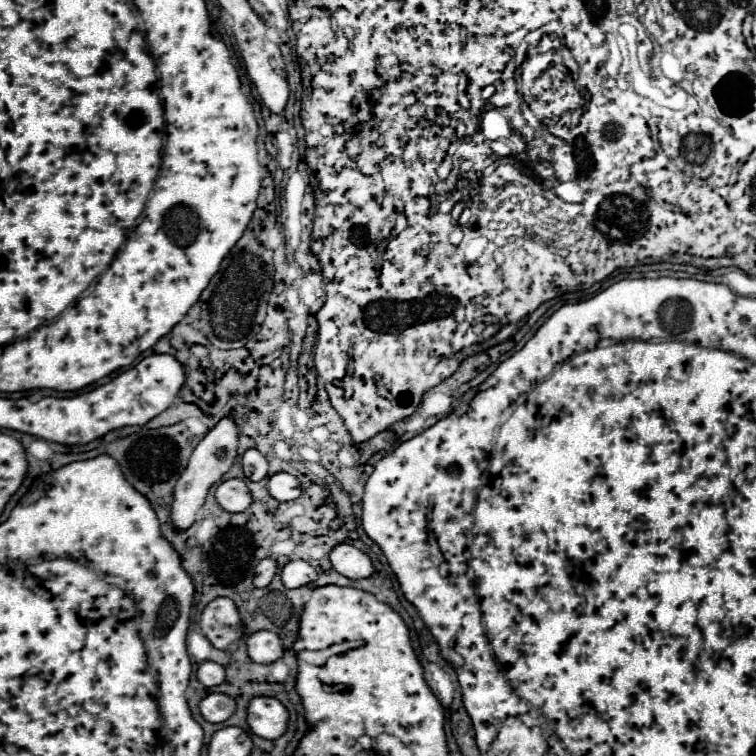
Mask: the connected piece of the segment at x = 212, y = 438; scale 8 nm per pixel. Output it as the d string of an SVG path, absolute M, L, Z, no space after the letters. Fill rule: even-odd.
M223 417L195 447L195 451L189 457L187 469L183 471L183 475L179 477L177 485L175 485L175 501L173 501L173 509L171 509L171 519L175 529L187 529L195 523L197 519L197 511L203 507L205 497L209 493L209 487L215 485L235 463L237 457L237 439L239 439L239 429L235 425L235 419Z

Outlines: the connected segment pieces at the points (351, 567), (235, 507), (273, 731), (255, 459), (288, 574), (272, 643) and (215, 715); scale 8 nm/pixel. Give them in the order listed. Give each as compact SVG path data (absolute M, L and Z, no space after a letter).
M345 543L337 545L331 551L329 559L331 559L333 569L349 579L365 579L373 575L371 559L353 545L345 545Z
M227 479L227 481L223 481L217 487L215 497L217 497L219 507L227 509L229 513L245 511L251 505L251 501L253 501L247 483L241 481L241 479Z
M255 697L247 709L247 723L253 735L277 739L287 731L289 711L275 697Z
M257 449L245 451L241 463L243 463L245 477L247 477L249 481L261 481L263 477L267 477L267 471L269 471L267 459L265 459Z
M291 559L281 571L281 581L287 589L309 585L315 579L317 579L317 571L307 561L301 561L301 559Z
M257 631L247 637L247 651L255 663L273 663L283 657L281 639L273 631Z
M211 693L199 703L201 715L211 723L223 723L235 713L235 707L235 699L221 693Z

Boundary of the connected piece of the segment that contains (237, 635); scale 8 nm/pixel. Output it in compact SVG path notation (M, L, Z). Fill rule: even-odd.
M213 599L201 613L201 629L217 649L227 649L243 637L241 615L231 599Z

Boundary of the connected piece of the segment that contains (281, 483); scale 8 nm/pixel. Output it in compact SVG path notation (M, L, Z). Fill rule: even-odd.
M275 473L269 477L269 493L277 501L291 501L301 495L301 485L295 475L289 473Z

